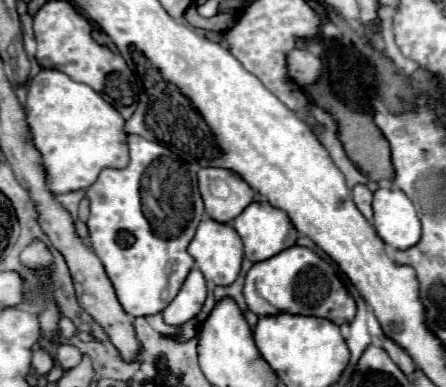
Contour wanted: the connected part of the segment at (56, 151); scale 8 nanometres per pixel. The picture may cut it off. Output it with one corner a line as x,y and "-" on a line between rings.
44,69
30,79
26,91
26,119
44,159
48,189
56,195
88,189
102,169
122,169
130,161
122,115
92,87
72,81
60,71

